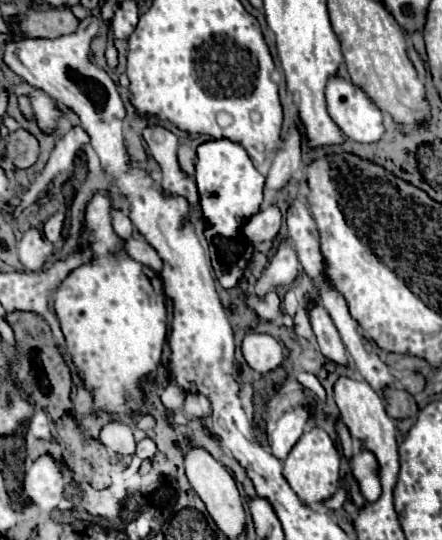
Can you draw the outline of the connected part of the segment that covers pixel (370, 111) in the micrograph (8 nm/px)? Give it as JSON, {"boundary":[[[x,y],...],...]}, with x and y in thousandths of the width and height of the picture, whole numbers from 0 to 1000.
{"boundary":[[[749,141],[740,156],[740,204],[776,248],[808,263],[853,263],[867,248],[867,207],[826,178],[826,170],[799,159],[771,141]]]}

